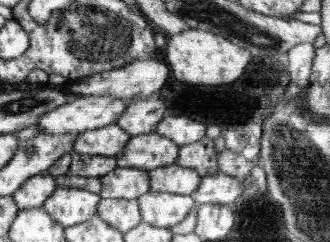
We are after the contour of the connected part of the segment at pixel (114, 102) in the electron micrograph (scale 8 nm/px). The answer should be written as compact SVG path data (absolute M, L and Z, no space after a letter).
M109 95L78 97L41 116L38 123L34 124L43 129L41 134L80 134L116 124L129 106L129 101L115 99Z

